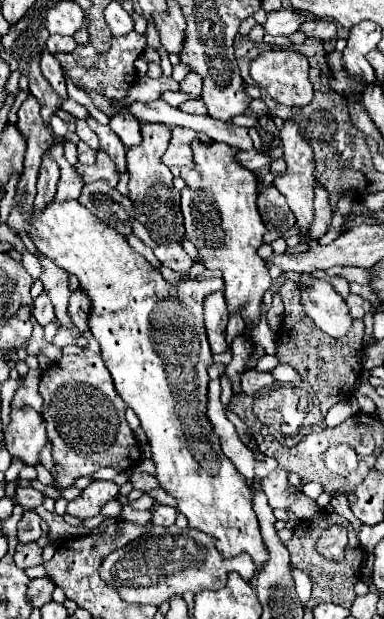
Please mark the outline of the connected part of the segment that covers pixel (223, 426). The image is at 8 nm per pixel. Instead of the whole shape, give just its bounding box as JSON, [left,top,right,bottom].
[207,380,255,484]

